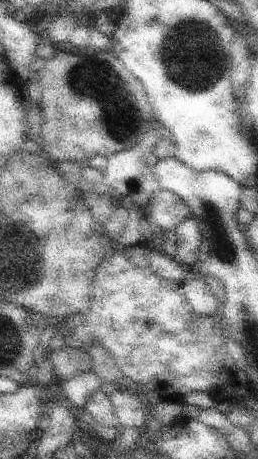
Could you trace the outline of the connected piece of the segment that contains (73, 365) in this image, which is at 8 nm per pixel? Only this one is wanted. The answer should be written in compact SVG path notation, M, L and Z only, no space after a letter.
M62 346L56 352L48 352L46 360L52 362L54 368L54 378L60 380L70 380L78 374L84 372L94 372L94 358L78 348L70 348L70 346Z

